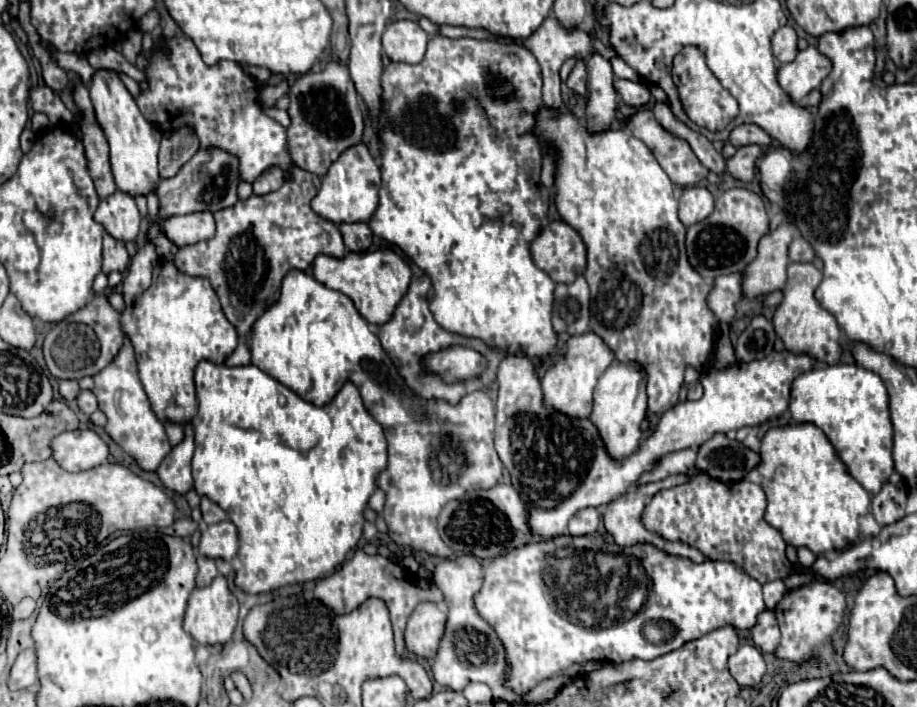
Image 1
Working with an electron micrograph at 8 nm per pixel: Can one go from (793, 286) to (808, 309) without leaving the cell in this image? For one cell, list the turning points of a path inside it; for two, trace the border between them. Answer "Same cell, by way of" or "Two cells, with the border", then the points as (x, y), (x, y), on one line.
Same cell, by way of (799, 302)

